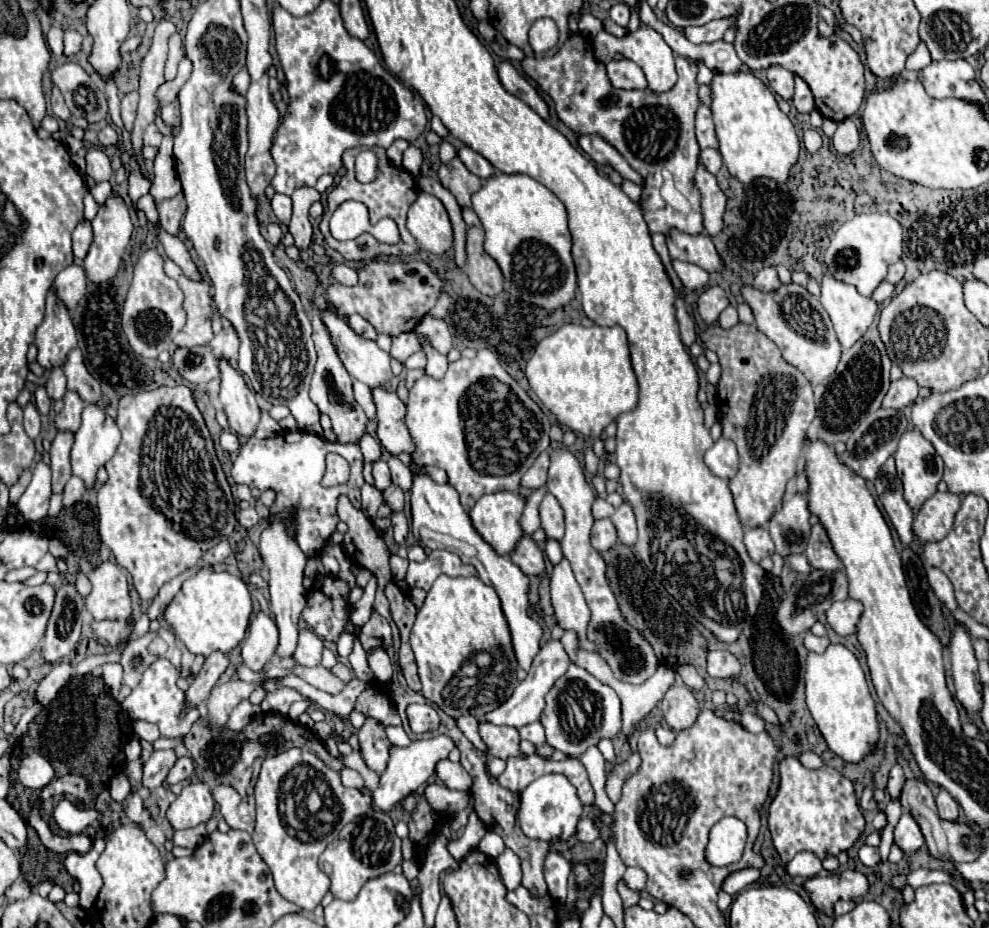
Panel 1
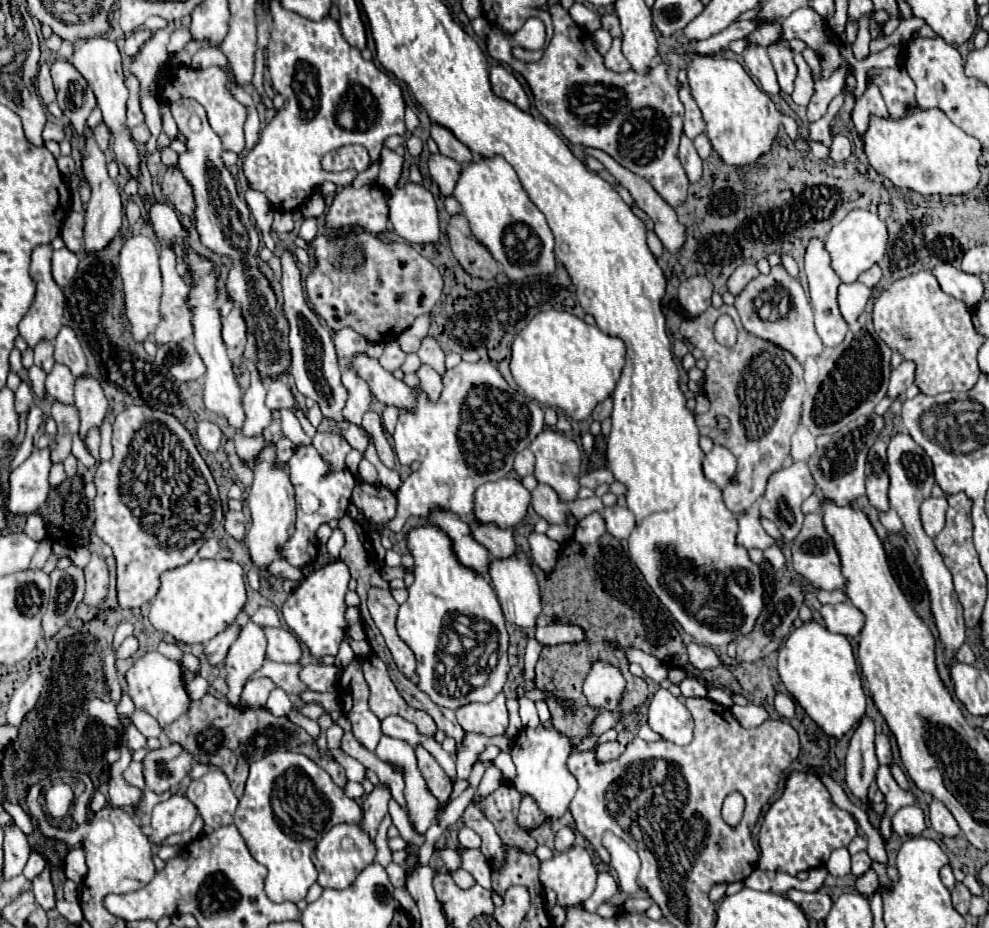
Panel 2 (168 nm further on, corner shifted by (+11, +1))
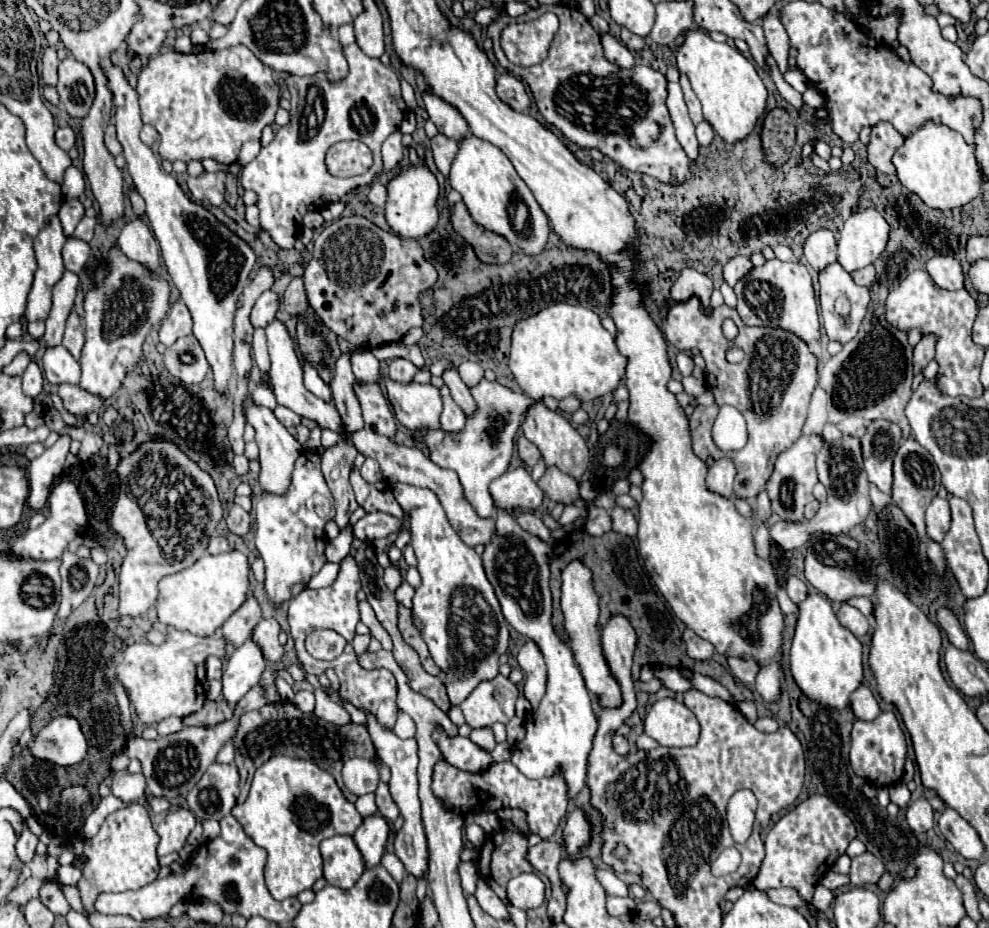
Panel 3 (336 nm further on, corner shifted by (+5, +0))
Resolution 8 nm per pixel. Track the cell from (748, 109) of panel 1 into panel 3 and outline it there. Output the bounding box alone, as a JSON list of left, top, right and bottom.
[677,26,767,144]

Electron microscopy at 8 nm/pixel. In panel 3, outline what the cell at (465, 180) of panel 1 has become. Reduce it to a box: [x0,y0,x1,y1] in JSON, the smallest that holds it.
[431,134,459,176]

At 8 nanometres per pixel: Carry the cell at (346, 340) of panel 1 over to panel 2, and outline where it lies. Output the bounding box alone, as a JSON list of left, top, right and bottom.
[347,353,413,409]

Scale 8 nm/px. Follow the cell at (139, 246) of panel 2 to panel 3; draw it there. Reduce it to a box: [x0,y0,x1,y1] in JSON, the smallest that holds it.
[117,216,159,272]

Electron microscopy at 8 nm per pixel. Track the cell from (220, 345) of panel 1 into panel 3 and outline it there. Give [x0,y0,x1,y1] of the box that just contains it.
[251,290,279,328]

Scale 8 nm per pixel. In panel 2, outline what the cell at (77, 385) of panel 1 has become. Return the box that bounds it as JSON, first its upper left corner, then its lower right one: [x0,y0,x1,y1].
[53,327,87,377]

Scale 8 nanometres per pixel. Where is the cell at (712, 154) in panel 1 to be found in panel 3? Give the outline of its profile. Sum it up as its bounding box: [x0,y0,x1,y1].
[697,120,715,144]

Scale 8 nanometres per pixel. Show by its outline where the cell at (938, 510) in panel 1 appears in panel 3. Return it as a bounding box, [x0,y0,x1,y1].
[925,498,951,542]

